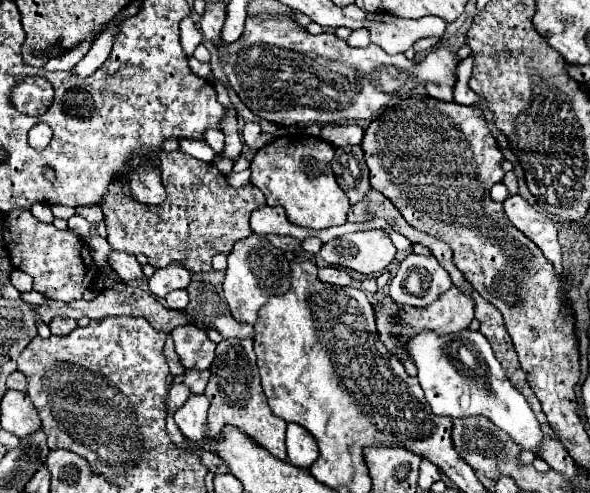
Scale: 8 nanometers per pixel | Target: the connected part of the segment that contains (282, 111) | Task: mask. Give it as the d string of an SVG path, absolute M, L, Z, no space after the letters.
M272 16L248 18L242 36L240 36L234 44L226 44L226 46L220 46L220 48L218 48L218 50L220 50L220 56L222 56L222 68L224 68L226 76L228 76L228 82L230 82L230 86L232 86L232 90L240 96L240 100L242 100L256 116L260 116L260 118L264 118L264 120L268 120L268 122L274 122L274 124L286 126L286 128L294 128L294 132L296 132L298 128L302 128L302 124L312 124L312 122L318 122L318 124L334 124L334 122L368 120L374 112L378 112L382 106L386 106L392 98L400 96L402 90L404 90L404 86L410 86L408 82L412 82L414 78L416 78L416 80L422 78L422 80L428 84L428 94L430 94L430 96L440 98L440 100L448 100L448 102L452 100L452 90L454 90L454 84L456 84L456 68L458 68L458 64L460 64L460 58L458 58L456 54L448 52L446 48L436 48L436 52L430 52L422 62L410 62L404 54L394 54L394 56L390 56L390 54L386 54L382 48L378 48L378 46L374 46L374 44L370 44L370 46L366 46L366 48L350 48L344 40L336 38L334 34L322 32L322 34L312 36L312 34L300 30L300 28L302 28L302 26L296 24L296 22L290 20L290 18L280 18L280 20L276 20L276 18L272 18Z

